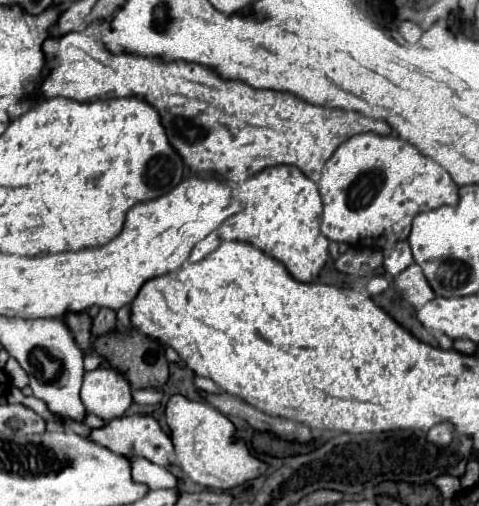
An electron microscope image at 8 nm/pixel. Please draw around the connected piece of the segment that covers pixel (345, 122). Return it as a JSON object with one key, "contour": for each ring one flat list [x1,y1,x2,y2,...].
{"contour":[[69,33,61,39,49,37,43,43,43,51,51,65,49,79,41,85,43,97,67,97,81,103,99,101,99,99,117,99,117,97,135,97,151,103,167,129,169,143,183,157,185,165,189,165,197,173,219,173,223,179,231,183,243,183,263,171,267,167,277,165,295,165,309,179,319,181,321,169,327,159,335,153,335,149,345,141,345,137,353,137,359,133,377,133,389,135,391,127,381,119,365,117,357,111,345,109,329,109,305,103,297,99,297,95,287,91,273,89,255,89,239,79,223,79,215,69,187,63,187,61,163,61,159,57,143,57,131,53,111,53,99,39,85,33]]}

